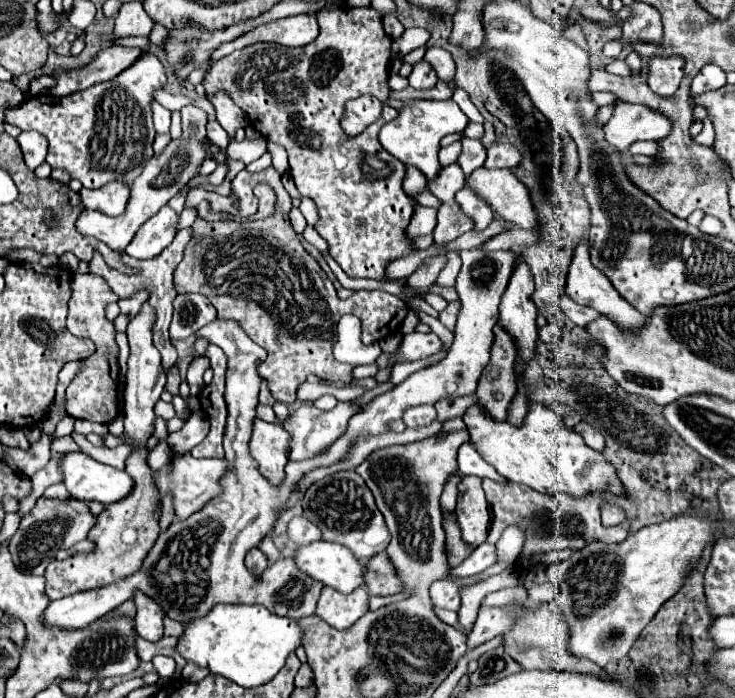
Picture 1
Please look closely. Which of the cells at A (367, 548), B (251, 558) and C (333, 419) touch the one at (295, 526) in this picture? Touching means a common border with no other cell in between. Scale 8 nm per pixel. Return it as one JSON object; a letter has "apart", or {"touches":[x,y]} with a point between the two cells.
{"A":{"touches":[314,524]},"B":"apart","C":"apart"}

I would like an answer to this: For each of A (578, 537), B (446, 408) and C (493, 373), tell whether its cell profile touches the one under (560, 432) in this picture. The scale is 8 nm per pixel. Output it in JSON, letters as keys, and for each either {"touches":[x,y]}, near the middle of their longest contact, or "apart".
{"A":{"touches":[551,494]},"B":{"touches":[468,407]},"C":{"touches":[489,414]}}

